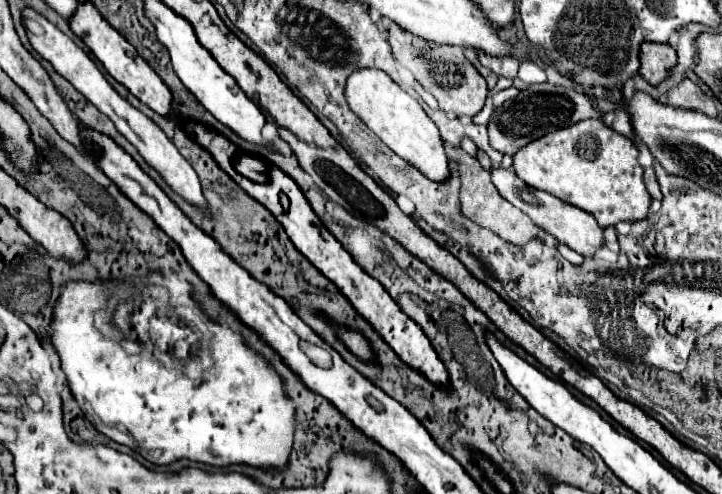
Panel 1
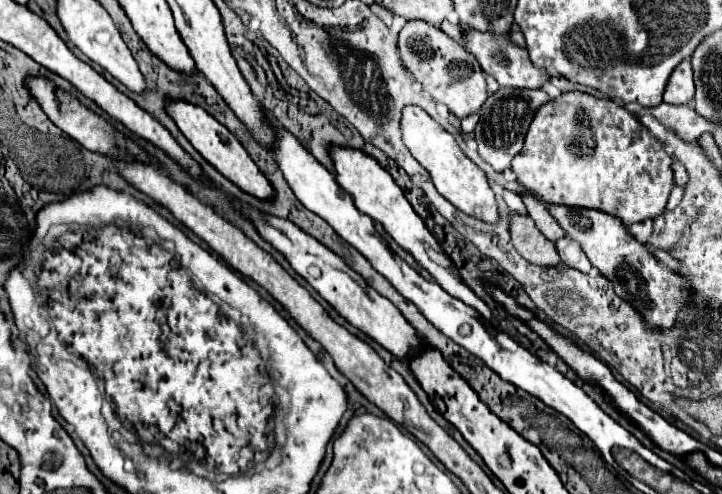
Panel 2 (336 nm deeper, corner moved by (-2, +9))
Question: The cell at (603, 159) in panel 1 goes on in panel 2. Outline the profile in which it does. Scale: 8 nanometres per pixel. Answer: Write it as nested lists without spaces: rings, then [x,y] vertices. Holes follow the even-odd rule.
[[[582,91],[562,93],[534,113],[524,139],[524,149],[512,159],[512,171],[526,191],[546,203],[598,209],[622,219],[626,227],[662,215],[674,187],[672,157],[664,151],[662,143],[648,131],[648,127],[612,99],[598,99]]]

